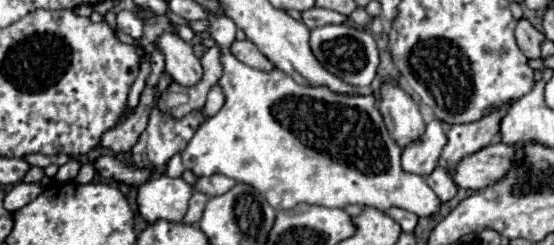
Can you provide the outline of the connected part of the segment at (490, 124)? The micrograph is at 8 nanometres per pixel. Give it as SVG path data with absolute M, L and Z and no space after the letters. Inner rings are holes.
M505 102L491 114L483 116L477 122L471 124L453 124L447 132L447 146L443 150L443 160L445 162L459 162L463 156L469 156L483 146L491 144L495 136L499 134L499 120L503 120L503 112L511 108L511 102Z

